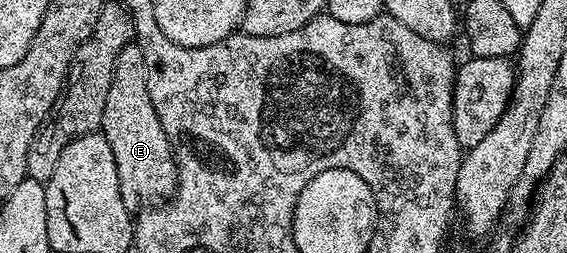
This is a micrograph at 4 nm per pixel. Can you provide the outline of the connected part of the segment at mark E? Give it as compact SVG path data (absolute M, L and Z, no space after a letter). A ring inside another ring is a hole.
M136 42L124 46L124 50L120 50L120 58L116 58L116 70L112 70L112 86L108 86L108 102L104 102L100 131L108 138L108 146L112 146L112 158L116 158L116 174L120 178L120 194L124 198L124 206L131 214L161 205L173 197L174 191L178 189L178 167L172 146L164 134L164 126L160 126L160 118L156 118L152 98L148 98L148 66L144 66L144 54Z

